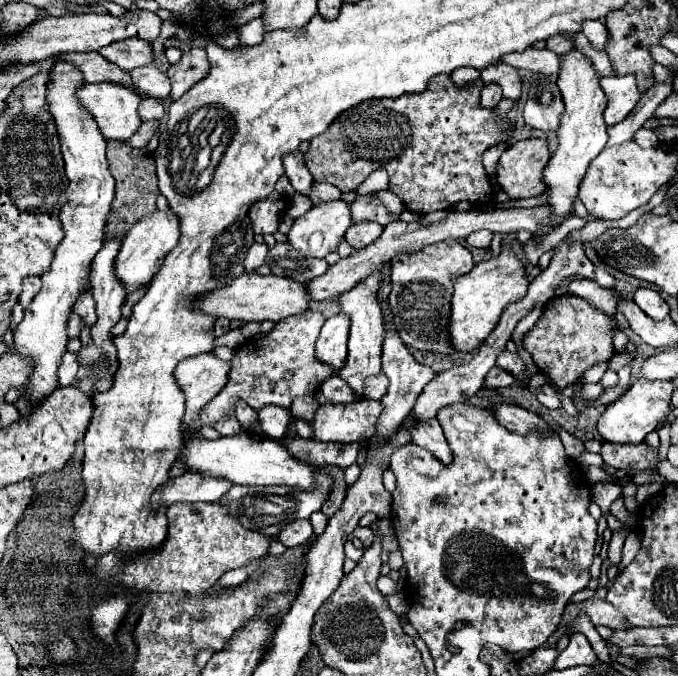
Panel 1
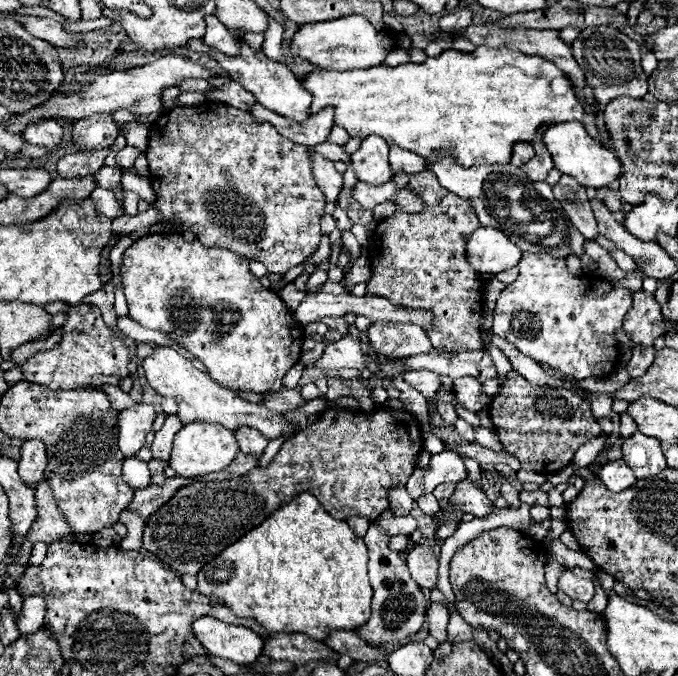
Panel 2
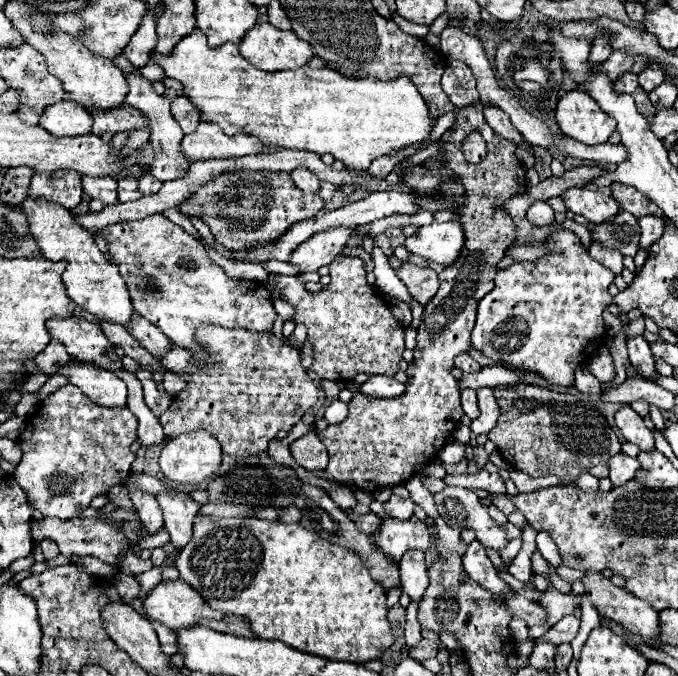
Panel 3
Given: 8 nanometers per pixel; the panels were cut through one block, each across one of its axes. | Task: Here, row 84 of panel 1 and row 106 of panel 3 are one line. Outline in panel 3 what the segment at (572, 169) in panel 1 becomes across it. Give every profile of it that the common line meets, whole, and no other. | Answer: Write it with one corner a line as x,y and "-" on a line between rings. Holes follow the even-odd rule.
570,90
560,98
556,122
566,136
586,146
604,144
616,130
616,120
612,120
596,100
580,90

